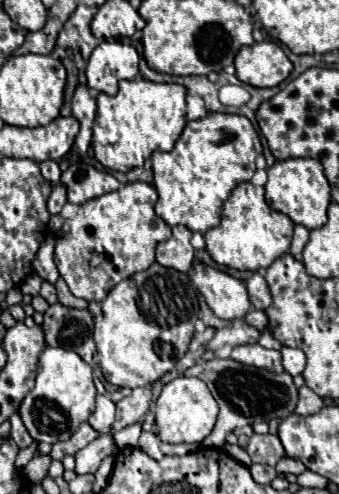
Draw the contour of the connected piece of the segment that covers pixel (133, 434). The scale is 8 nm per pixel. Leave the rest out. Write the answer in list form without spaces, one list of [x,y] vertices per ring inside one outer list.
[[[132,424],[132,426],[128,426],[128,428],[124,428],[124,430],[120,430],[120,432],[116,432],[114,434],[114,442],[118,444],[118,448],[122,450],[122,448],[128,448],[128,446],[136,446],[138,444],[138,438],[140,438],[140,424]]]

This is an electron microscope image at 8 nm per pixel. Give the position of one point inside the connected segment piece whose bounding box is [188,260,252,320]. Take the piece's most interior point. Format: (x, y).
(227, 296)

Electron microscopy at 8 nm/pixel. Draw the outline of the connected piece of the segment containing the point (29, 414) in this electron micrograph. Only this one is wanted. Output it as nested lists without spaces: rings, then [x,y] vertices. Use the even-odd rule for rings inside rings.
[[[48,346],[38,360],[36,384],[24,396],[18,412],[34,440],[54,444],[60,440],[68,440],[78,430],[78,426],[88,420],[94,410],[94,398],[96,388],[92,368],[72,350]]]

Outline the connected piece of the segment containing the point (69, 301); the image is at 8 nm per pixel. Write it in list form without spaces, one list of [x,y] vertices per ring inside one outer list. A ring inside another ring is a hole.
[[[58,278],[58,282],[56,282],[54,286],[56,286],[56,290],[58,290],[58,300],[60,300],[60,304],[70,306],[70,308],[86,308],[86,306],[88,306],[86,300],[76,298],[76,296],[68,290],[68,286],[66,286],[66,282],[64,282],[62,278]]]

